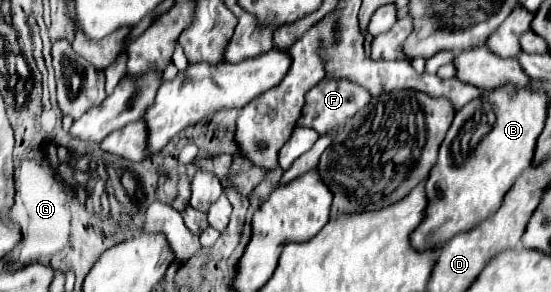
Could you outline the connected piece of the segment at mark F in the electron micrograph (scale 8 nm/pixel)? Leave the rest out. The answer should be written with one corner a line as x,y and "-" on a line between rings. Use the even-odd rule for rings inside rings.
322,78
312,90
308,90
308,96
304,102
304,114
300,114
300,122
296,122
296,126
310,126
318,134
332,132
342,128
346,118
354,116
368,102
370,102
368,90
364,90
362,86
352,86
348,78

